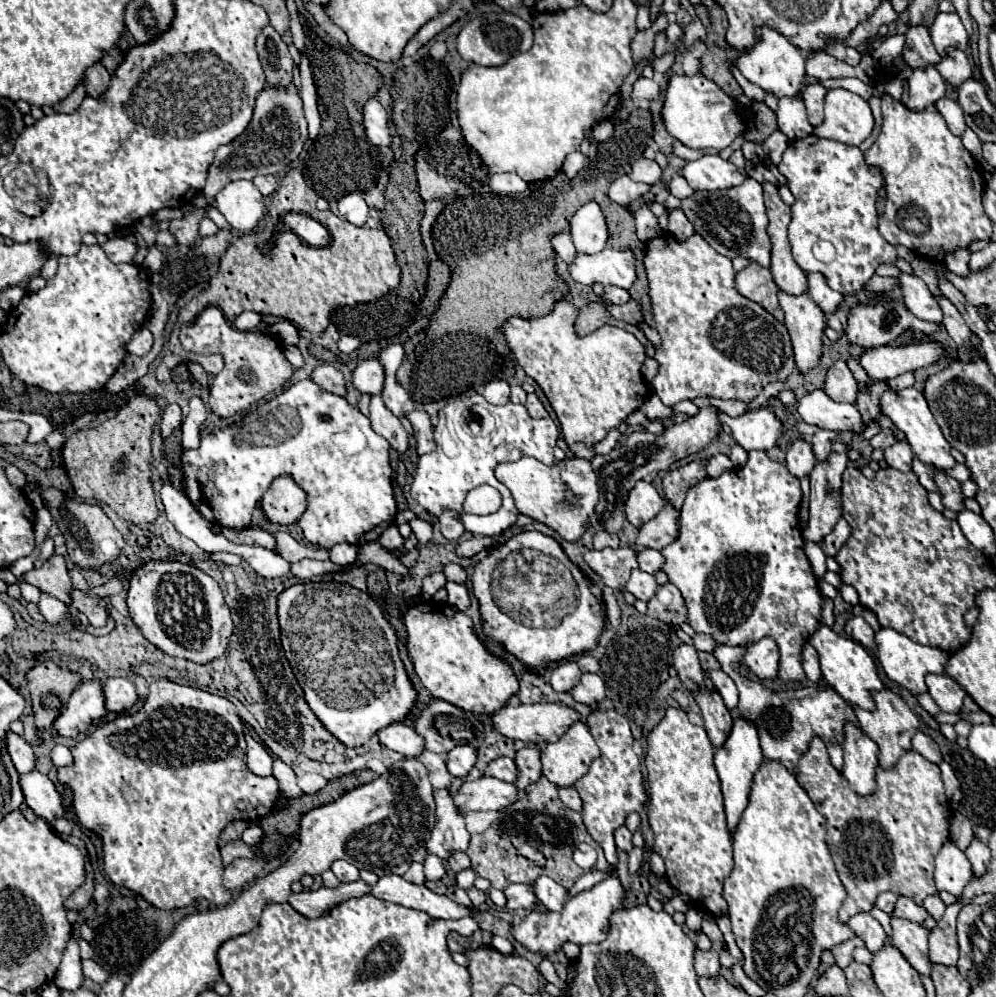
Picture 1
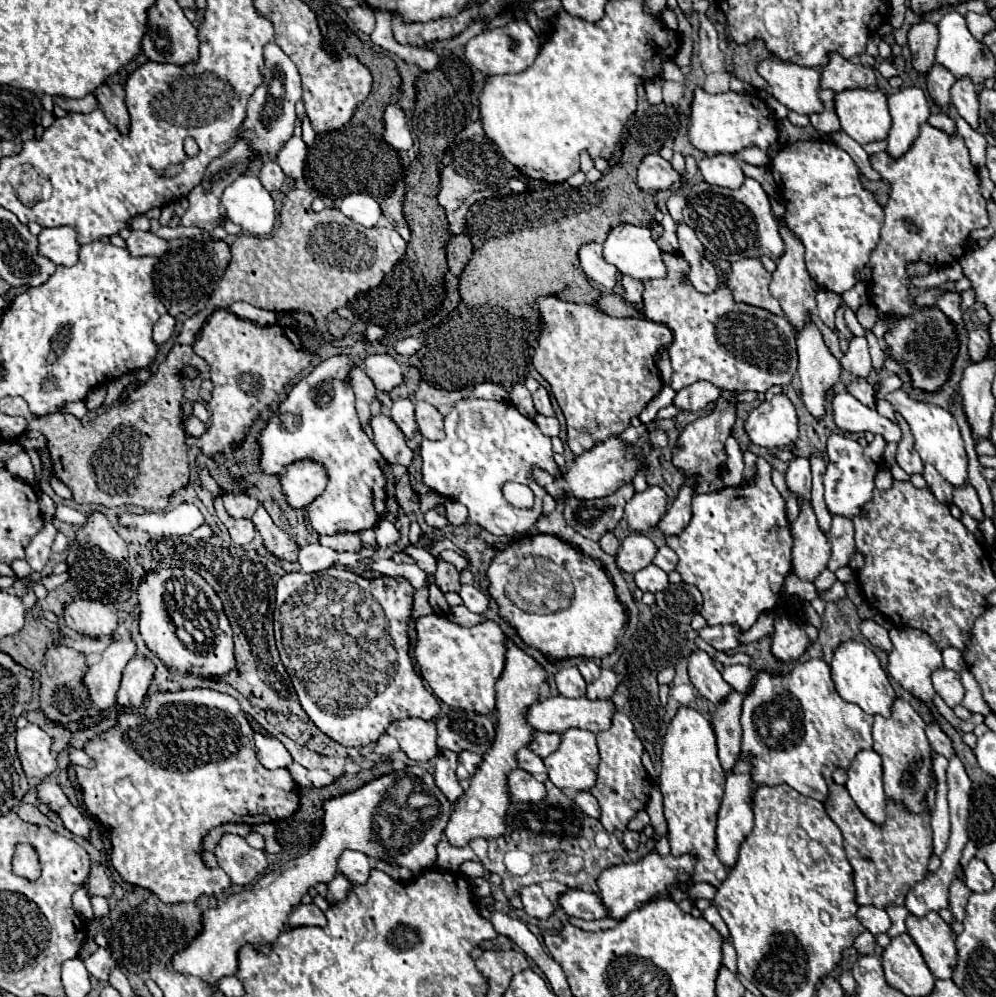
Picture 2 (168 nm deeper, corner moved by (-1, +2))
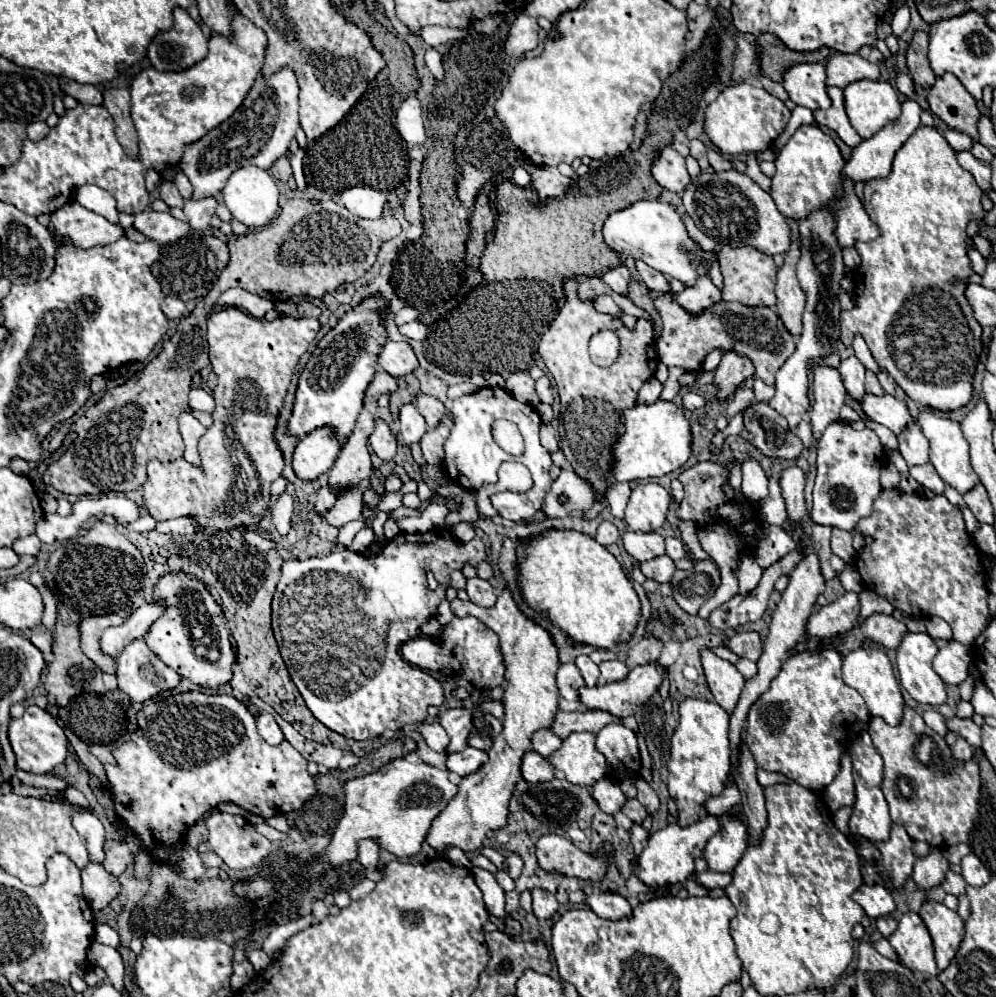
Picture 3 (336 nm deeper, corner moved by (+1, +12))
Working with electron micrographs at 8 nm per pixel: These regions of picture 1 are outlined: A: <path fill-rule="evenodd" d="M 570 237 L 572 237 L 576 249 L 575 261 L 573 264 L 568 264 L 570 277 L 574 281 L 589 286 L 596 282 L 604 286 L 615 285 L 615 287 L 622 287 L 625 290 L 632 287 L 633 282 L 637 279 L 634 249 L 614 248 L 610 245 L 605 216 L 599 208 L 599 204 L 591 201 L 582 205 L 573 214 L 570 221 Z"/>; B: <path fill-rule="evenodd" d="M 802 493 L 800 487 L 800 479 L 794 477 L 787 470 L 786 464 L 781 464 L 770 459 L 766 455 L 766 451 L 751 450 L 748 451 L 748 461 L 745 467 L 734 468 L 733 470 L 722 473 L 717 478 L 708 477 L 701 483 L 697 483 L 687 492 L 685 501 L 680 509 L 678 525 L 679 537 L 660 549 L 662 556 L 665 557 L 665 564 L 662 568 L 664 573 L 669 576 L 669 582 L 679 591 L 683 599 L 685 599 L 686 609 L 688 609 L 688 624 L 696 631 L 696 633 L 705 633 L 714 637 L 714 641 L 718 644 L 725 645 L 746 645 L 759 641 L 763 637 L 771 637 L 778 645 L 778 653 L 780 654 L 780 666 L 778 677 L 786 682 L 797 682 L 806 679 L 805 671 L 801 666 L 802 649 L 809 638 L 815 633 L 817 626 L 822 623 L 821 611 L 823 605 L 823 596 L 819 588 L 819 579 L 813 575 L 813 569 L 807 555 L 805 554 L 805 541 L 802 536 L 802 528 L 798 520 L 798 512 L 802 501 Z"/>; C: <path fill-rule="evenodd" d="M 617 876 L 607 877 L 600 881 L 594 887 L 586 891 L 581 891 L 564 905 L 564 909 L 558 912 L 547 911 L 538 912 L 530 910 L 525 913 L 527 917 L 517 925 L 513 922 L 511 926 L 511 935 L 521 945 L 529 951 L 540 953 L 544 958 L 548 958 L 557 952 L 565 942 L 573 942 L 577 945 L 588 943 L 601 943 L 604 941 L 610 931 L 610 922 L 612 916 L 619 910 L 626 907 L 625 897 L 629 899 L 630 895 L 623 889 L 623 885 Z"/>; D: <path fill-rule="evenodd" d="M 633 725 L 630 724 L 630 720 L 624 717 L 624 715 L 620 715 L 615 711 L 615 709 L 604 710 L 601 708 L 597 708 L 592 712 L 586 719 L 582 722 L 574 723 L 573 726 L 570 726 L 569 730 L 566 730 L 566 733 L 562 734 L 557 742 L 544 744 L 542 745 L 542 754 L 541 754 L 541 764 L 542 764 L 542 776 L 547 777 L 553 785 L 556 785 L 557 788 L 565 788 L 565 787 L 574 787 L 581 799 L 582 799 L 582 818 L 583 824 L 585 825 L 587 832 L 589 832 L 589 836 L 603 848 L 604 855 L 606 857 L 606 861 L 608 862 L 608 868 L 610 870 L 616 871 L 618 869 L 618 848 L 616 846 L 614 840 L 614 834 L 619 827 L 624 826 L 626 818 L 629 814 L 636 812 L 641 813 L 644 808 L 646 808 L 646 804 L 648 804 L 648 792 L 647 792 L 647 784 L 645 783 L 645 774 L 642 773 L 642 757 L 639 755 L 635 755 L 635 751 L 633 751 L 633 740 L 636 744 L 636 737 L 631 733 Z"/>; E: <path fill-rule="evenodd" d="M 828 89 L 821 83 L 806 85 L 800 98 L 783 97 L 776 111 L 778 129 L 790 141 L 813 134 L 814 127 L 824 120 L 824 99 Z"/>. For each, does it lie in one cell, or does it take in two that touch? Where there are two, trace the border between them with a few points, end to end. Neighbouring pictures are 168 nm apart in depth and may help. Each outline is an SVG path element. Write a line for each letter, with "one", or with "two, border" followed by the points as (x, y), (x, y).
A: two, border (609, 244), (592, 254), (576, 254)
B: one
C: one
D: two, border (584, 719), (588, 731), (600, 750), (600, 755), (574, 786)
E: two, border (801, 97), (808, 122), (813, 127)

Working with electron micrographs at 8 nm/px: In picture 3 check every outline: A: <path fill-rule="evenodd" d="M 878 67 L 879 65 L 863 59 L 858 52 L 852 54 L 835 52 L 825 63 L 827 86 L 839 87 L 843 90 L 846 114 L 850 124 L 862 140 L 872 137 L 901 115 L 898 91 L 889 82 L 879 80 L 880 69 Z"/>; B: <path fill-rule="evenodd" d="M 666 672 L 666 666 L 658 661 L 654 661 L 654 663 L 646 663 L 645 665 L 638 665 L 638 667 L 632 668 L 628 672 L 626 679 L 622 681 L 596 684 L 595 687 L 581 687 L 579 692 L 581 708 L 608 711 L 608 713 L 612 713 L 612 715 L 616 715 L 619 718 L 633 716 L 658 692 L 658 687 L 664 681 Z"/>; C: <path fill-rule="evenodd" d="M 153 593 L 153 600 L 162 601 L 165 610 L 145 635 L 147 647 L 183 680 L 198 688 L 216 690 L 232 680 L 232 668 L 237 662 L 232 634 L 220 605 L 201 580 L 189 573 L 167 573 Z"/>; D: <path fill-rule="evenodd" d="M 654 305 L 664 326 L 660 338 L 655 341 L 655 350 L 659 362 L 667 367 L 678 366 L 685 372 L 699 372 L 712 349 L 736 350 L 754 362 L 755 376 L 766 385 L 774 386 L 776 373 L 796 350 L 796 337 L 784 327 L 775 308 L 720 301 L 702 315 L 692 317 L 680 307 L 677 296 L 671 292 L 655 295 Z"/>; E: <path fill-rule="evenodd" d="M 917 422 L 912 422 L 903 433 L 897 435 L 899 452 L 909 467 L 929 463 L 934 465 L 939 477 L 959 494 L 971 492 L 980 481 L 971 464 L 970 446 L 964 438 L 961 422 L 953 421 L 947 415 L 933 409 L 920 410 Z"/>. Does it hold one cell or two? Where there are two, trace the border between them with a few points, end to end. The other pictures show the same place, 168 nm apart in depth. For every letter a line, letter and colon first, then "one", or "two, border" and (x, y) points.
A: two, border (878, 80), (854, 80), (843, 90)
B: one
C: one
D: one
E: two, border (917, 422), (928, 442), (929, 461)

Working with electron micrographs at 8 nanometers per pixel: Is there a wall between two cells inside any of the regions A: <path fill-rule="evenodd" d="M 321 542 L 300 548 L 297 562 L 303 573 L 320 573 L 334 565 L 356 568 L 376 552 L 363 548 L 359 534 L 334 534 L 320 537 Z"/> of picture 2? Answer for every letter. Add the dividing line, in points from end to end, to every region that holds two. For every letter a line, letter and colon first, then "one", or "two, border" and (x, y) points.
A: two, border (320, 542), (322, 545), (339, 552), (344, 550), (357, 551), (363, 548)

